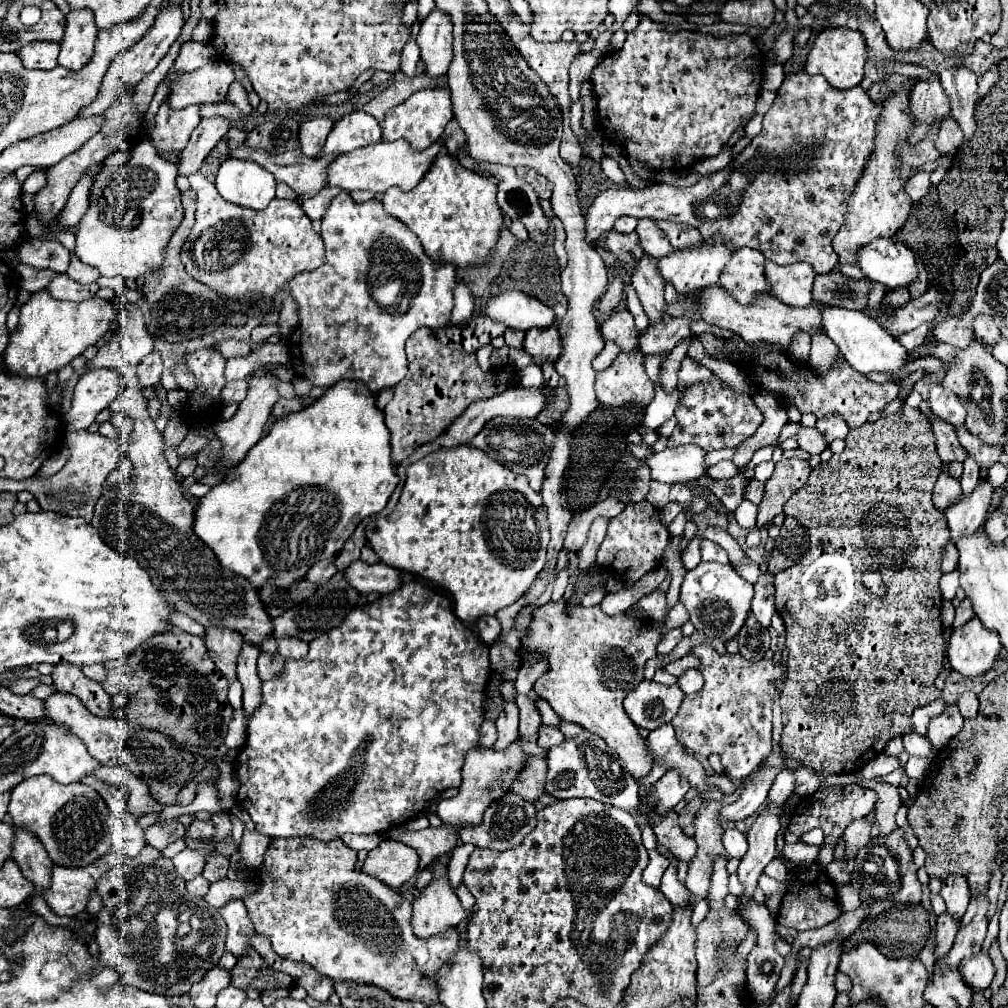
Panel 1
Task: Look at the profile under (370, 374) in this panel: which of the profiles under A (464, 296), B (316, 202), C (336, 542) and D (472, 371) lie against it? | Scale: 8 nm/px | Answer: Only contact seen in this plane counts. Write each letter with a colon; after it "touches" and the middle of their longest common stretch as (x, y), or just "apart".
A: touches (454, 302)
B: touches (330, 203)
C: touches (353, 380)
D: touches (406, 353)

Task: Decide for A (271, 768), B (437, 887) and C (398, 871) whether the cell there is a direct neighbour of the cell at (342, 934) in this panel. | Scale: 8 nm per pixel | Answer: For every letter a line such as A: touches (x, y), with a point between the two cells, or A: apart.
A: touches (306, 837)
B: touches (428, 937)
C: touches (380, 881)

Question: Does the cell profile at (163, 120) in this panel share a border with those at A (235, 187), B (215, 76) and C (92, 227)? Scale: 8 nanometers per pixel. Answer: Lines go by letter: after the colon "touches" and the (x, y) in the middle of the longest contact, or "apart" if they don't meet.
A: apart
B: touches (180, 109)
C: touches (154, 146)

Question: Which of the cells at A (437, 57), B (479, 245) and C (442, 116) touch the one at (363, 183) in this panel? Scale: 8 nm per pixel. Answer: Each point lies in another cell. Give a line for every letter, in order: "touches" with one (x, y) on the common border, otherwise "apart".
A: apart
B: touches (419, 180)
C: touches (410, 144)

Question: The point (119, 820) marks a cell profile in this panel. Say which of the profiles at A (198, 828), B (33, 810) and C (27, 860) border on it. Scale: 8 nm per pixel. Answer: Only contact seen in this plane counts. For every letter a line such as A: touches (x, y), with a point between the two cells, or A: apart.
A: apart
B: touches (96, 791)
C: apart

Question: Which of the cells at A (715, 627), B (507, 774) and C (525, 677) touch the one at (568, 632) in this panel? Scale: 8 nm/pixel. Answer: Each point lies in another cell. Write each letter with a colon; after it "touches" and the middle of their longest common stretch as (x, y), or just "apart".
A: touches (686, 610)
B: apart
C: touches (543, 674)

